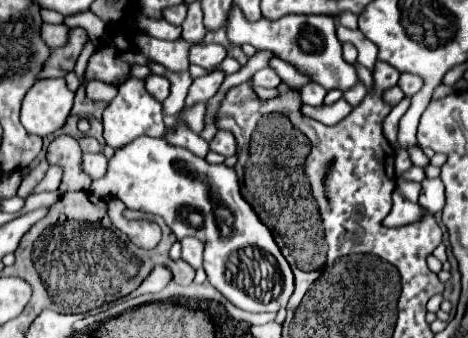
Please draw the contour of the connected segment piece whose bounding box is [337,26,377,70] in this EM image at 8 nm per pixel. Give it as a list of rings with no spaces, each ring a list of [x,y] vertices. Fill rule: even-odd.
[[[337,26],[337,38],[341,42],[349,42],[353,44],[357,50],[359,50],[359,58],[357,62],[369,70],[375,68],[375,62],[377,62],[377,46],[367,40],[359,30],[349,30],[345,26]]]

